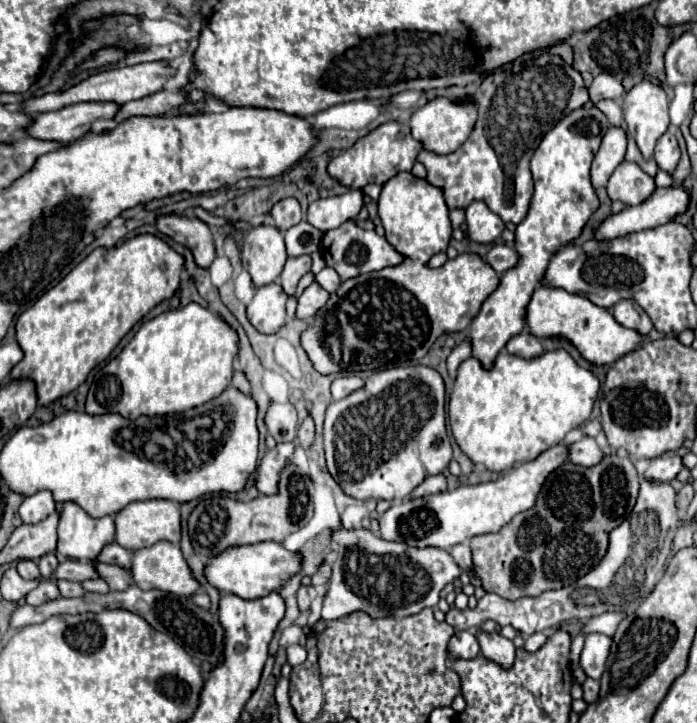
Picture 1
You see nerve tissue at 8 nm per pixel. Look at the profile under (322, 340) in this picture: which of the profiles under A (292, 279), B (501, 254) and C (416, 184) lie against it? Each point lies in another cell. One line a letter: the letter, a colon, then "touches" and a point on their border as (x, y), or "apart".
A: apart
B: touches (492, 267)
C: touches (416, 259)

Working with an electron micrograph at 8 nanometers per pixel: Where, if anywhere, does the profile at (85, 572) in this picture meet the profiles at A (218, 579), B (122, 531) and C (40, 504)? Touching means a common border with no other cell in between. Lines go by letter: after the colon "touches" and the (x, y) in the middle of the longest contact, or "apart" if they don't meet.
A: apart
B: apart
C: apart

